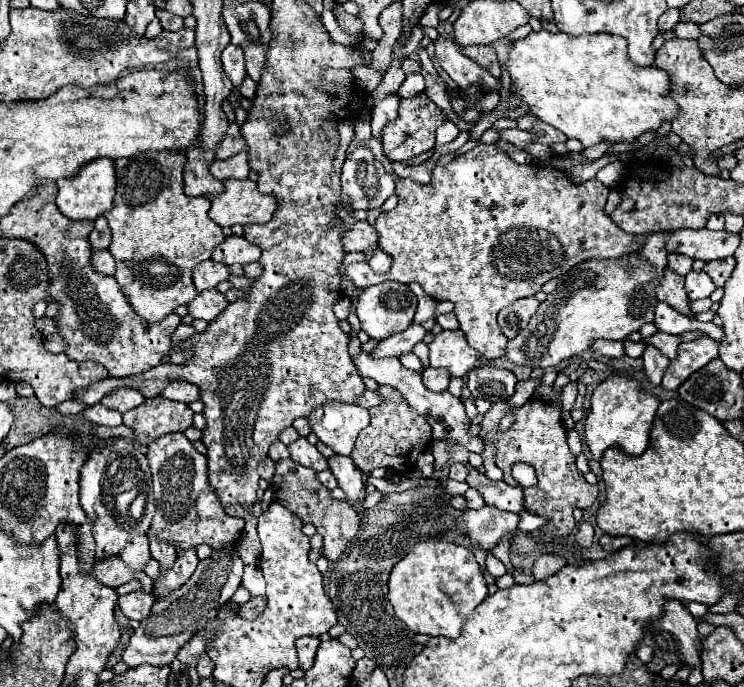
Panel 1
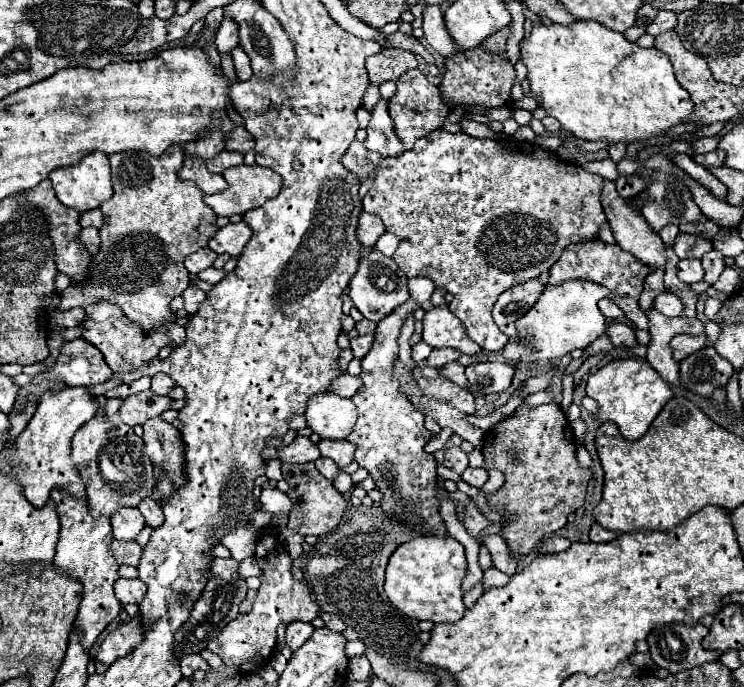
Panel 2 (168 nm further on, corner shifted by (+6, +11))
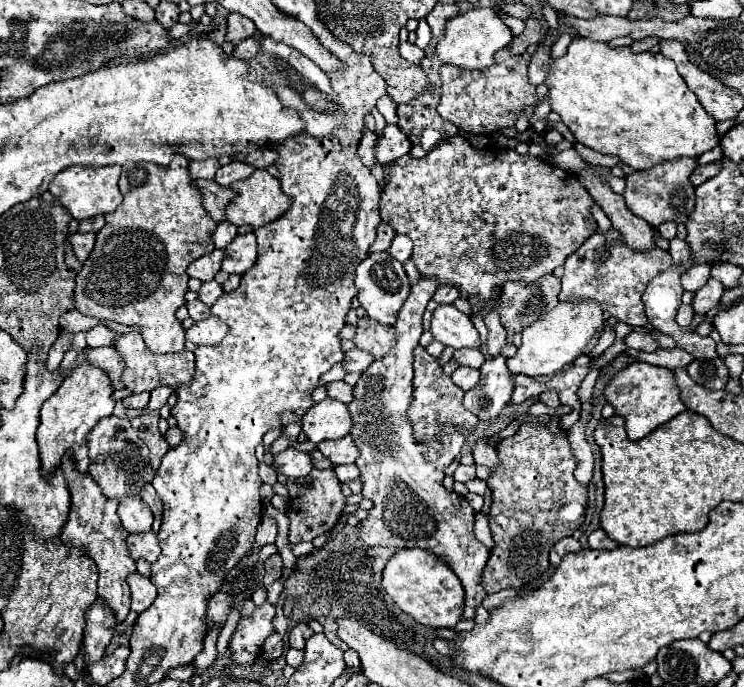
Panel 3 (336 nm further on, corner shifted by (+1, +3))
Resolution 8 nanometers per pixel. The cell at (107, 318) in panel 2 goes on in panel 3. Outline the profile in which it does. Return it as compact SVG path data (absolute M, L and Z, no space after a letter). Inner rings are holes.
M139 332L117 334L117 338L113 342L113 348L119 352L119 356L125 362L125 370L121 374L121 380L123 380L125 388L129 388L135 394L145 392L145 390L153 390L153 388L163 386L163 384L175 388L179 382L189 382L191 376L193 376L193 370L195 370L195 358L193 358L193 352L191 350L185 348L183 352L173 354L173 356L149 352L149 348L145 348L143 336Z

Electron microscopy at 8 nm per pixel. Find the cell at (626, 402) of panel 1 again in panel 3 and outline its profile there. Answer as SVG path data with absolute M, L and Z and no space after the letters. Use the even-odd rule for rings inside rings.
M633 362L619 370L611 382L605 386L605 400L615 408L615 414L625 418L629 440L641 440L651 434L657 426L669 422L679 412L685 410L685 404L679 398L679 388L675 376L669 368L651 366L647 362Z

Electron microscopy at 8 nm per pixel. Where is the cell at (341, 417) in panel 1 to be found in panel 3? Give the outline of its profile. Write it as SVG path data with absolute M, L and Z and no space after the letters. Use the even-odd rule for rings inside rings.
M321 400L303 416L303 432L315 444L323 440L345 438L353 426L351 414L343 402Z

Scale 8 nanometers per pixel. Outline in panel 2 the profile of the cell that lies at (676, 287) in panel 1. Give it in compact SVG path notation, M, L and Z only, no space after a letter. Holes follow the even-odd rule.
M604 180L602 182L602 208L604 208L604 214L610 222L610 228L614 232L614 238L616 238L616 244L634 254L638 260L642 260L644 264L652 266L652 268L664 268L666 264L666 254L664 254L664 242L660 240L660 236L648 226L646 220L642 220L642 214L640 210L636 210L632 204L628 204L618 192L616 192L616 186L612 180Z

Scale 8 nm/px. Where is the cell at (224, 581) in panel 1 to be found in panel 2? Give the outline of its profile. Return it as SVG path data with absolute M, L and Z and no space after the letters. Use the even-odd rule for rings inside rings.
M136 616L132 622L128 624L120 624L114 632L110 632L104 642L100 644L94 662L102 662L102 664L112 664L116 658L126 656L132 648L138 646L138 642L144 636L144 626L140 622L140 618Z

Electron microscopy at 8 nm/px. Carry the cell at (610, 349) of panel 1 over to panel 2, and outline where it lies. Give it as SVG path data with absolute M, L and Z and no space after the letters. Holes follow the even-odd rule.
M610 324L608 334L610 334L610 340L612 340L614 346L626 346L626 348L638 346L634 330L630 326L626 326L626 324Z

